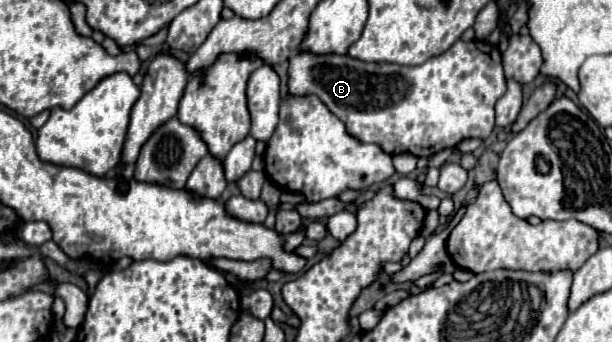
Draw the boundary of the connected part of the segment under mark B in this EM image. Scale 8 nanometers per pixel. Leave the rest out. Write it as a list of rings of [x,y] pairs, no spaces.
[[[456,41],[446,53],[430,57],[416,67],[392,63],[366,63],[348,55],[316,55],[300,51],[290,57],[288,93],[296,97],[316,95],[346,125],[346,133],[360,143],[376,143],[388,155],[410,153],[416,157],[432,157],[434,153],[454,147],[462,139],[488,139],[494,131],[494,105],[506,93],[506,79],[498,45],[488,41]]]

